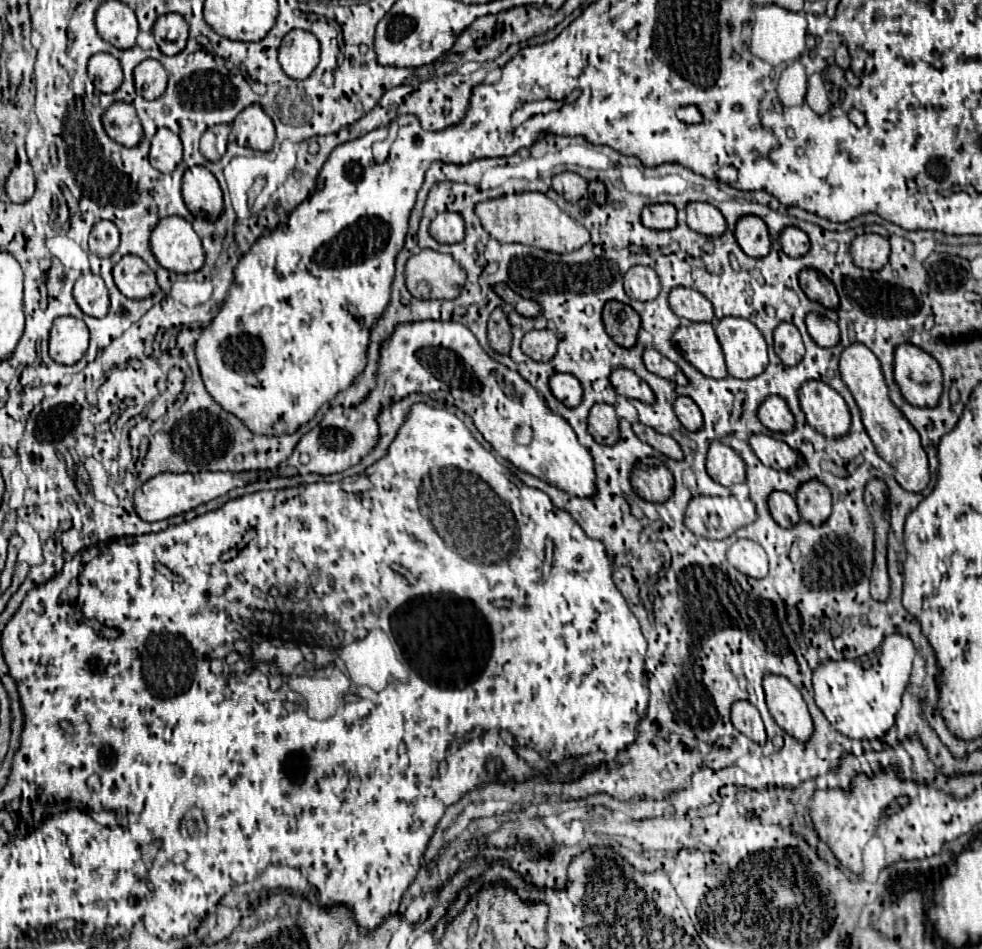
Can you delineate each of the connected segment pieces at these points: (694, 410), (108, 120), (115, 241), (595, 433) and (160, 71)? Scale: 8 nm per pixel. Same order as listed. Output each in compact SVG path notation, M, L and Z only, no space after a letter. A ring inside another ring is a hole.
M679 396L675 400L675 414L679 418L679 422L691 430L691 432L697 432L701 430L701 424L703 424L703 416L701 416L701 410L697 408L697 404L687 398L687 396Z
M115 102L113 106L109 106L109 110L103 114L103 124L107 126L107 134L127 148L137 146L141 140L143 128L131 104Z
M101 220L93 226L89 236L89 250L99 258L109 258L119 246L119 230L111 220Z
M595 404L589 412L589 434L605 446L613 446L619 440L619 418L611 404Z
M153 58L143 60L135 68L135 88L145 100L159 98L167 88L167 72L165 72L165 68Z

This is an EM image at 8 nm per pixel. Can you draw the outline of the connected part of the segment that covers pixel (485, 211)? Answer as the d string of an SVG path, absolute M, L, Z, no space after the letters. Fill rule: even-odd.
M523 192L485 200L475 206L475 214L479 216L483 228L499 242L519 242L547 252L565 254L581 248L583 242L589 240L589 232L541 192Z

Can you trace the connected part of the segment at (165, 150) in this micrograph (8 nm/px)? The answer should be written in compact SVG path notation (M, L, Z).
M159 128L151 140L149 160L153 168L157 168L163 174L169 174L181 162L181 158L183 158L183 146L179 136L169 132L169 128Z

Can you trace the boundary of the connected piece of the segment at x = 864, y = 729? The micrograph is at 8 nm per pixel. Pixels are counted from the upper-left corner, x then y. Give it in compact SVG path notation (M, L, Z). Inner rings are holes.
M893 634L885 638L885 646L881 650L859 658L859 664L855 660L841 660L841 662L823 662L815 672L813 672L813 688L815 688L815 702L825 714L825 718L831 722L831 726L853 738L853 740L875 740L885 736L891 726L895 724L895 714L901 708L901 696L905 692L905 686L909 682L911 674L911 664L915 658L915 646L909 638L901 634Z

